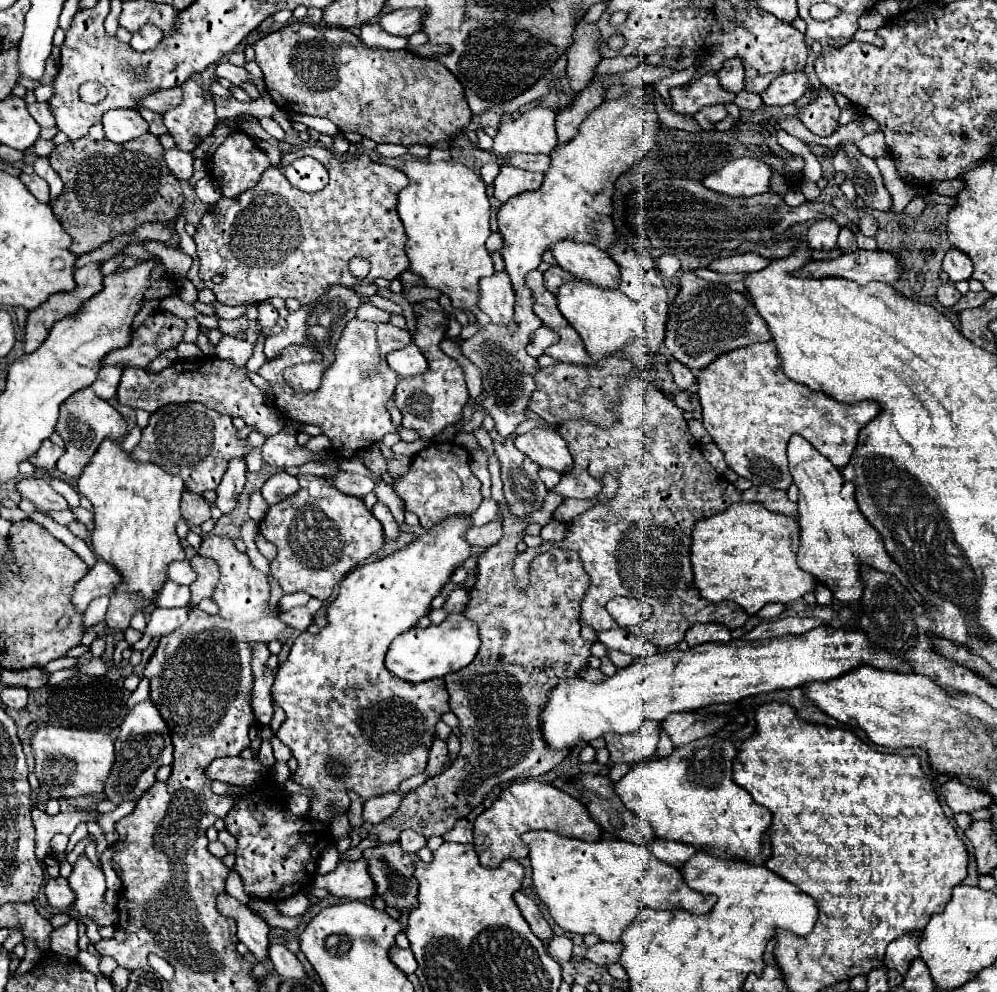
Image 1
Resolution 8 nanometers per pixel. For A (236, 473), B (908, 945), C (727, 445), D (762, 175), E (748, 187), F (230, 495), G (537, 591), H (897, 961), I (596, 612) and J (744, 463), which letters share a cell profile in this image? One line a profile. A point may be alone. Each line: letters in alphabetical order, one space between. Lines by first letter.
A F
B H
C J
D E
G
I

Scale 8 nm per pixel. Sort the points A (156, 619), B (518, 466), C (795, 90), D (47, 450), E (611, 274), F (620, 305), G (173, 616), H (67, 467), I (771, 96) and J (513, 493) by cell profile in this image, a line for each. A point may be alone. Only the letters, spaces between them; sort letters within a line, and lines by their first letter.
A G
B J
C I
D
E
F
H

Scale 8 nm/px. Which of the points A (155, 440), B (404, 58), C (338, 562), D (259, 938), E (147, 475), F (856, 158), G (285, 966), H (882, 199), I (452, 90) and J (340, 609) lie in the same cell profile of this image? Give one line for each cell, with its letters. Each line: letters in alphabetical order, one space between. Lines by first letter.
A
B I
C
D
E
F H
G
J

